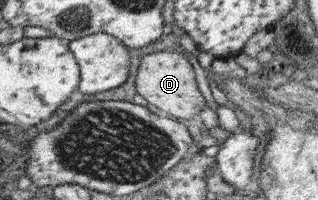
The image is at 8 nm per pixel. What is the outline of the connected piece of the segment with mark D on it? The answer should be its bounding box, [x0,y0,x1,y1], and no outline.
[134,51,204,119]

